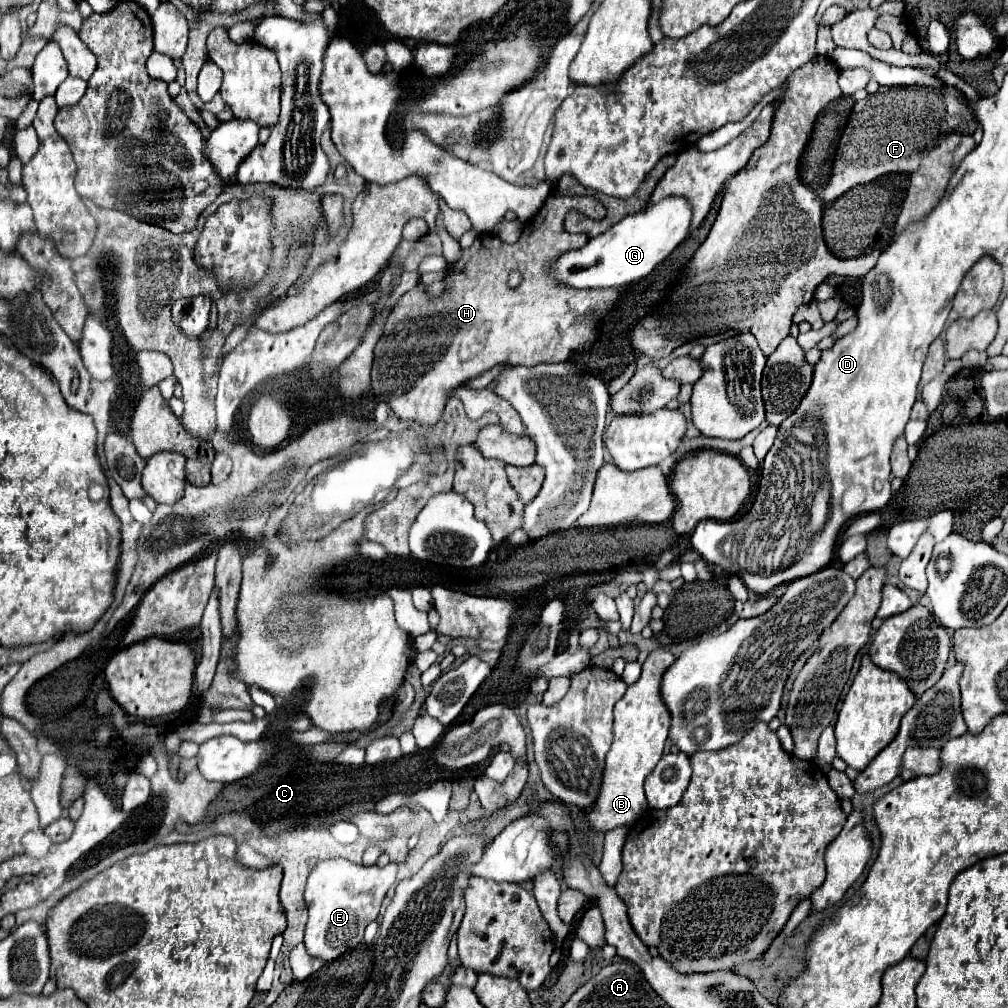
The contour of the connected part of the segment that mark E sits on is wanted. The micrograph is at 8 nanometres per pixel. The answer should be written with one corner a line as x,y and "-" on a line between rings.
342,858
318,862
308,876
306,886
306,906
308,906
308,924
304,946
310,956
322,960
336,960
348,948
354,948
364,938
364,928
368,922
378,918
382,900
390,886
396,882
396,866
388,864
386,868
376,866
358,866

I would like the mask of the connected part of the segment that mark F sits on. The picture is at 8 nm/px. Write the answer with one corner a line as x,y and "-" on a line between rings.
880,86
876,94
856,102
840,136
836,160
832,160
832,176
828,176
828,184
814,188
820,202
834,202
852,186
872,182
884,174
914,172
922,156
942,140
942,134
972,134
976,120
960,104
960,94
960,90
942,94
928,86

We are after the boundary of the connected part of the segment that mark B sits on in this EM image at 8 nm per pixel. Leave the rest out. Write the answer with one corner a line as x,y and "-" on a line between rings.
666,648
650,652
638,682
628,686
624,698
614,706
614,742
606,756
602,792
592,812
586,812
586,822
590,822
590,826
598,832
608,832
618,826
632,826
648,810
644,780
662,758
672,722
672,716
660,696
660,680
674,660
676,656

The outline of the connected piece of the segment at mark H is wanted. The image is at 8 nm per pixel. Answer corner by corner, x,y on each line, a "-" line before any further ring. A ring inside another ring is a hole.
552,194
552,196
548,196
548,200
546,200
546,204
542,206
542,210
524,226
522,236
518,238
518,242
508,244
508,242
500,240
498,236
494,236
494,234
480,234
480,236
476,236
476,240
474,240
474,244
472,244
470,248
462,248
462,256
448,268
448,272
446,272
446,276
444,276
444,292
442,292
440,296
428,296
426,286
424,286
422,282
418,282
416,288
408,290
408,292
396,302
396,306
390,310
388,320
386,320
386,324
384,324
384,334
382,334
380,342
376,344
374,366
372,366
372,396
374,396
374,400
376,400
376,402
386,402
386,404
390,406
392,414
394,414
398,420
410,420
410,422
416,422
416,424
420,424
420,426
434,428
434,426
440,422
440,418
442,418
442,414
444,414
444,406
446,406
448,398
452,396
452,392
454,392
456,388
464,386
466,382
470,382
470,380
482,376
484,372
488,372
488,370
492,370
492,368
496,368
496,366
500,366
500,364
504,364
504,366
528,366
528,368
538,366
538,364
552,364
552,362
556,364
556,362
564,362
564,360
566,360
572,352
576,352
576,350
588,350
588,348
592,346
592,342
596,340
596,326
606,318
608,310
614,306
614,302
618,300
618,296
620,296
622,290
616,290
616,288
612,288
612,290
600,290
600,288
598,288
598,290
574,290
574,288
556,286
556,284
548,282
548,278
546,278
546,264
548,264
550,260
554,260
556,256
560,256
562,252
572,250
572,248
580,248
580,246
584,246
584,244
588,242
586,234
570,234
570,232
564,230
564,220
566,220
566,214
568,214
570,210
578,210
580,214
584,214
584,216
588,216
588,218
592,218
592,220
602,220
602,218
604,218
604,206
602,206
598,200
594,200
592,196
554,196
554,194
-
514,270
518,270
518,272
522,274
522,282
520,282
518,288
510,288
510,286
508,286
508,276
510,276
510,272
514,272

